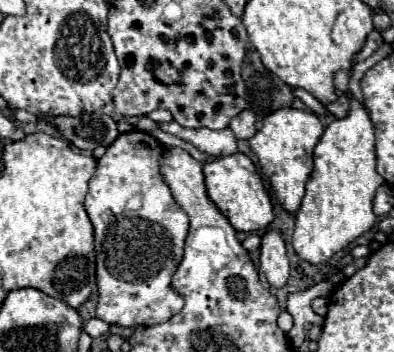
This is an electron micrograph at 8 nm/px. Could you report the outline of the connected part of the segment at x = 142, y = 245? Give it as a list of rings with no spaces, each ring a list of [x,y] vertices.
[[[146,131],[122,133],[98,159],[98,169],[90,181],[90,193],[84,201],[88,217],[96,231],[96,277],[98,309],[96,317],[108,325],[158,325],[176,315],[184,301],[170,287],[170,279],[182,261],[184,239],[188,235],[188,215],[174,201],[166,179],[160,173],[164,145]]]

